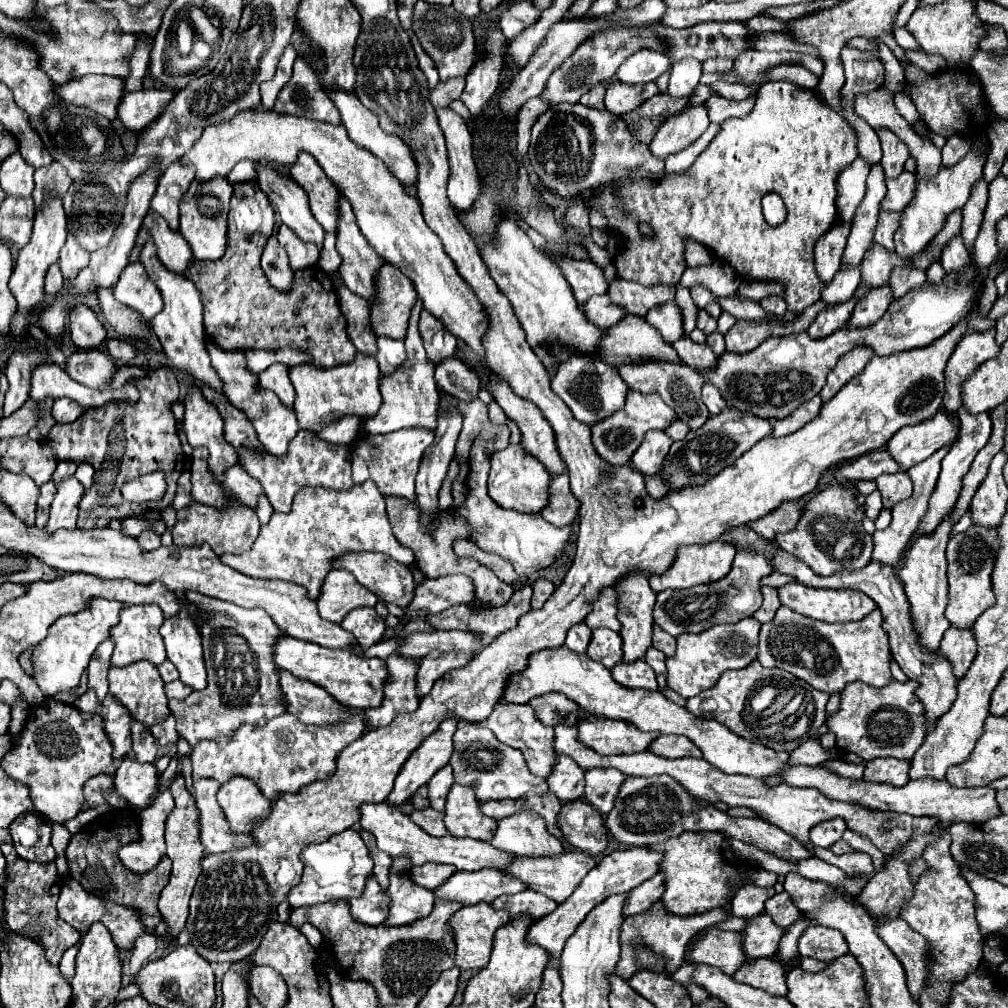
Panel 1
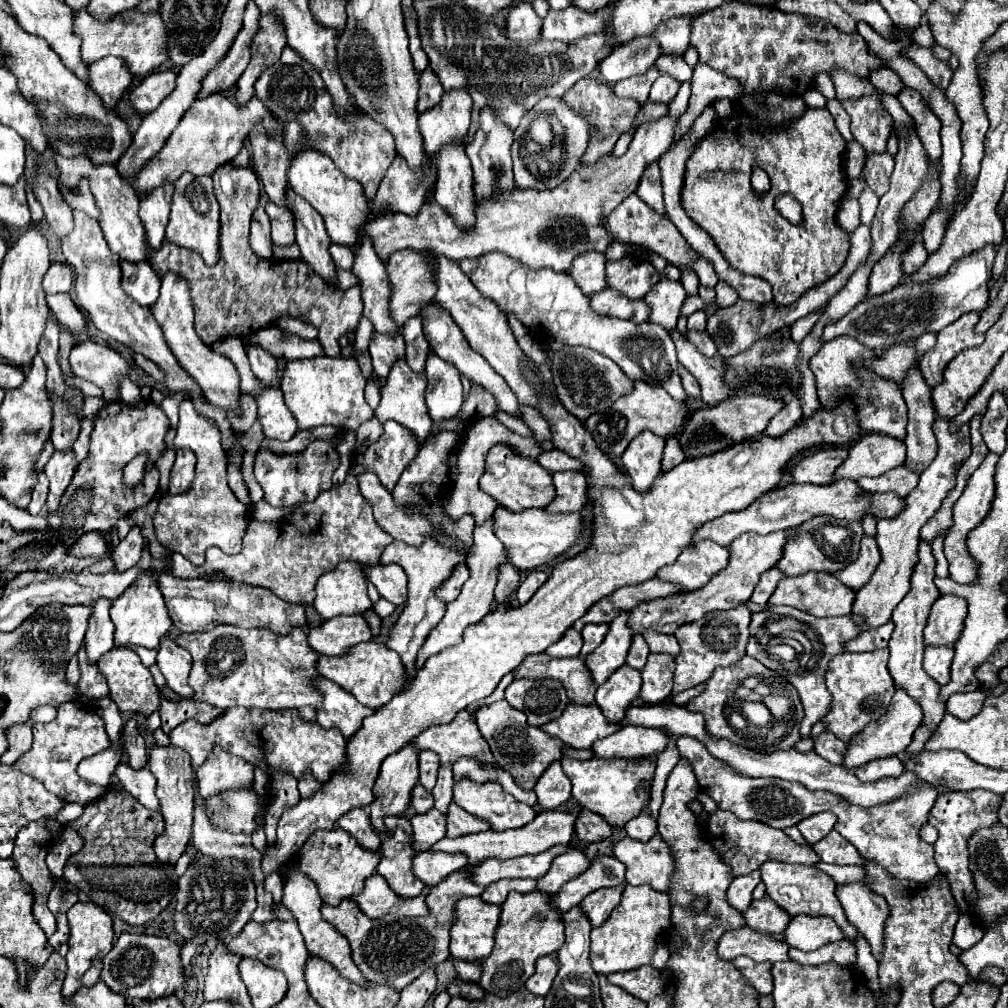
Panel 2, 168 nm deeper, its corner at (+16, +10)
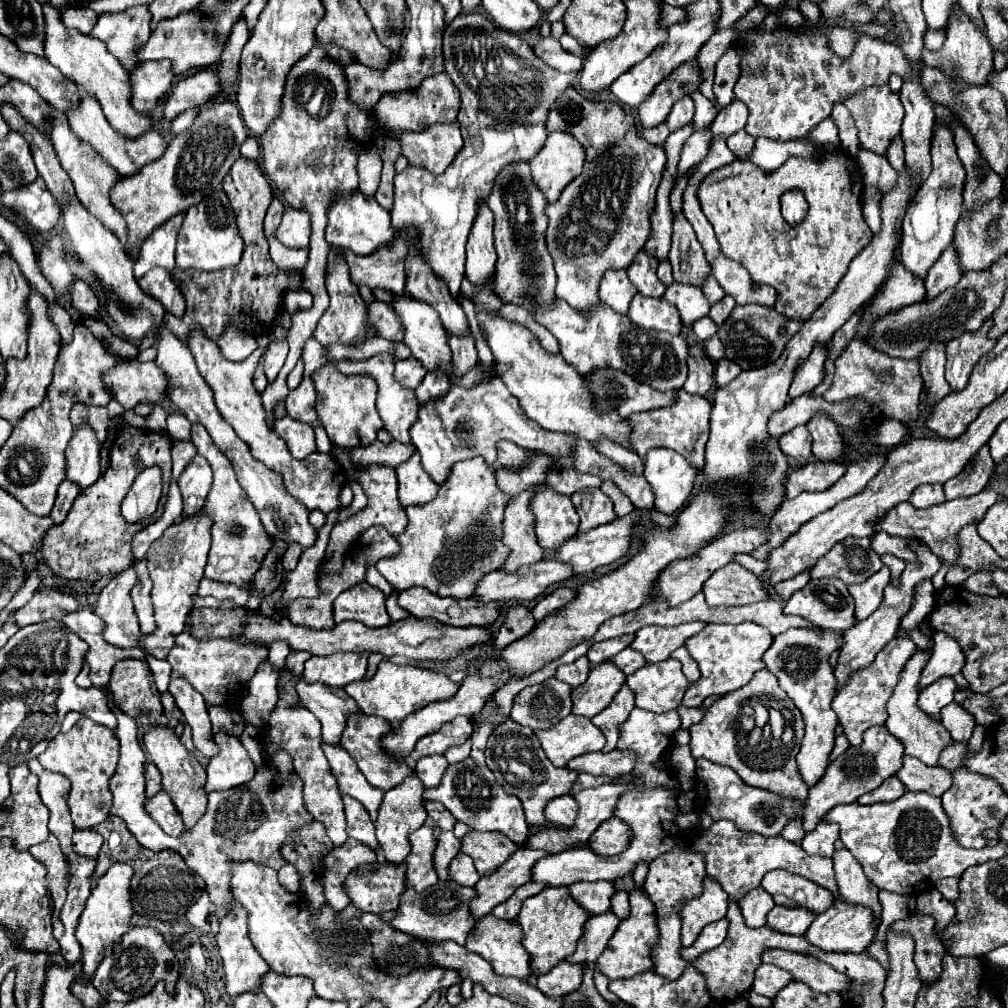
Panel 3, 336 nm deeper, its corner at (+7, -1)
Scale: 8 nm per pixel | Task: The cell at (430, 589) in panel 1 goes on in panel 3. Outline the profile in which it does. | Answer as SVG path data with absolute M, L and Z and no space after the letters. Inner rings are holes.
M539 561L535 565L521 567L515 575L493 571L477 581L471 599L477 599L479 603L507 603L511 599L531 601L539 597L549 585L565 581L571 575L571 569L559 561Z

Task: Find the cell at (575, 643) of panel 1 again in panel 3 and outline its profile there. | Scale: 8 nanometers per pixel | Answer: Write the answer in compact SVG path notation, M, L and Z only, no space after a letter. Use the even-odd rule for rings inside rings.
M579 657L577 661L569 663L569 665L559 665L555 679L569 683L571 687L579 687L585 683L587 675L589 675L589 659L587 657Z

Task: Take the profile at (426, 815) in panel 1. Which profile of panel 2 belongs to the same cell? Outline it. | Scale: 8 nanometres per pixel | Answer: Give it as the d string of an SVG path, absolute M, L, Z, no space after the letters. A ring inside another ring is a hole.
M432 808L428 814L420 816L416 814L412 820L412 832L414 832L414 850L424 852L430 850L438 840L446 836L446 816Z

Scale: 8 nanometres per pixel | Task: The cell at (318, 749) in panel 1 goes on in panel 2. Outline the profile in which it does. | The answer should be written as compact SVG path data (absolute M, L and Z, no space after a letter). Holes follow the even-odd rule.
M228 708L224 716L216 718L208 726L200 726L196 720L186 720L178 724L170 734L170 744L186 750L192 758L192 768L198 768L208 758L214 744L232 752L252 766L264 768L268 774L276 768L292 772L296 778L304 774L306 768L312 768L312 774L320 782L328 782L334 772L346 764L346 740L340 736L340 730L324 730L320 724L308 724L296 716L294 710L262 710L262 708Z

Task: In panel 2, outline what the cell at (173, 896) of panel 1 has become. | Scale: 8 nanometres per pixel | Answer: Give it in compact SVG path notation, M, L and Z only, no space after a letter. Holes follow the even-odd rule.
M154 746L150 750L148 768L154 774L154 778L158 780L156 796L160 800L162 816L164 816L164 822L166 822L164 832L156 838L154 852L162 862L174 864L182 856L182 852L186 850L186 844L188 844L190 834L192 834L192 812L194 812L194 796L196 796L194 770L190 766L188 752L184 752L184 750L176 748L176 746L166 746L166 748Z

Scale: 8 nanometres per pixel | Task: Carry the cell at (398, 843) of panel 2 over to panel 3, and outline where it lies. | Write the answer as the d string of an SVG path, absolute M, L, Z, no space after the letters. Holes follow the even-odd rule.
M423 825L417 831L413 831L413 835L409 835L409 841L411 841L411 853L405 859L407 865L405 881L409 887L421 893L439 881L437 873L433 871L433 849L437 845L435 829Z

